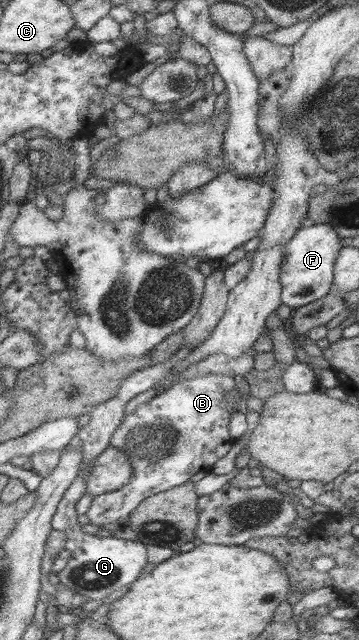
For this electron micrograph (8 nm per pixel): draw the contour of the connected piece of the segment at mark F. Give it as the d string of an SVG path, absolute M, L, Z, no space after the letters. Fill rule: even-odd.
M311 224L302 227L287 242L286 254L281 262L280 281L282 303L291 309L305 306L323 298L331 290L334 281L334 268L337 255L343 248L341 236L329 225Z

